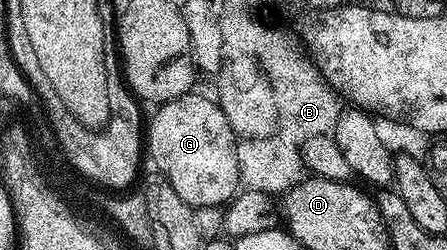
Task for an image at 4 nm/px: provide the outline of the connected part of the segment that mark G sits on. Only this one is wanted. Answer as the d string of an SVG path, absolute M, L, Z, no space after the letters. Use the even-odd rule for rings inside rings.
M191 92L180 96L171 102L161 103L154 114L154 119L148 122L148 158L155 162L157 173L162 174L176 188L180 200L188 205L225 207L235 194L239 193L240 183L238 171L240 169L240 150L234 147L236 135L229 126L217 101L213 97L205 98L199 92Z

